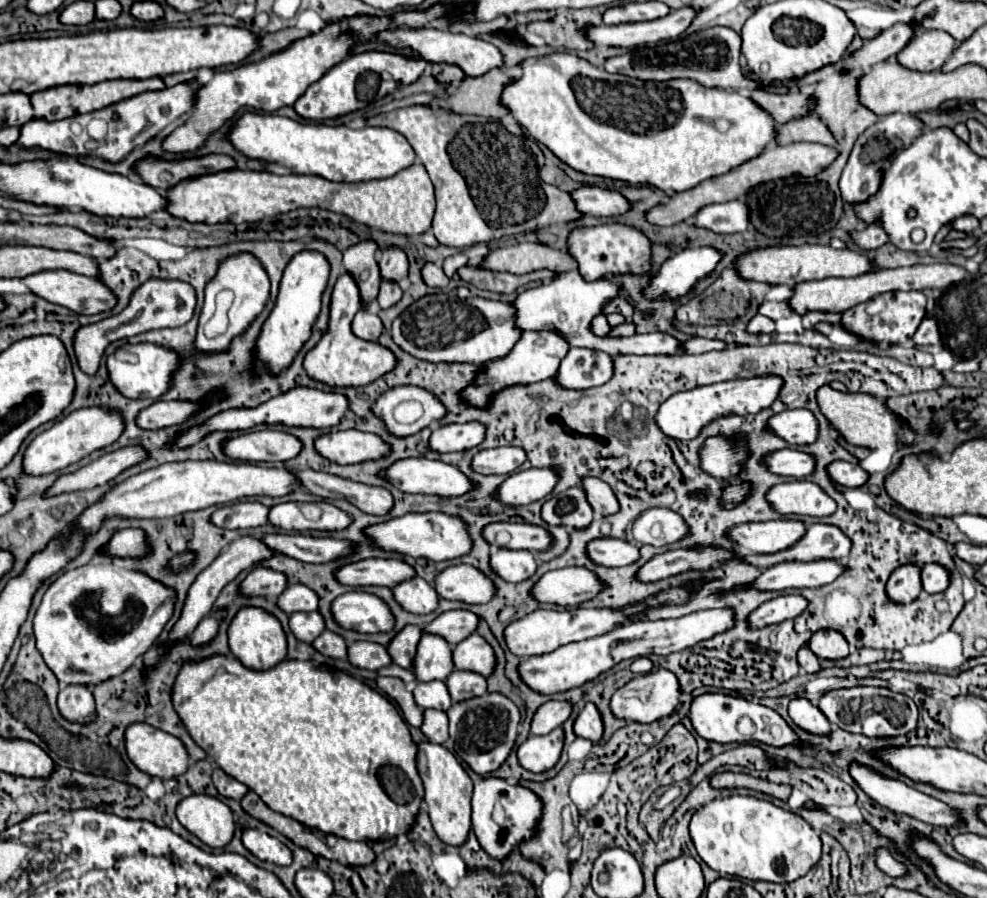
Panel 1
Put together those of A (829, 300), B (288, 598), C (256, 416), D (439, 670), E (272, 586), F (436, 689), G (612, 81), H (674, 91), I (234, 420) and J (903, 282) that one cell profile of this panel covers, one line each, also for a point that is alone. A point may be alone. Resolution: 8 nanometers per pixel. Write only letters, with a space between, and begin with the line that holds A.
A J
B
C I
D
E
F
G H

